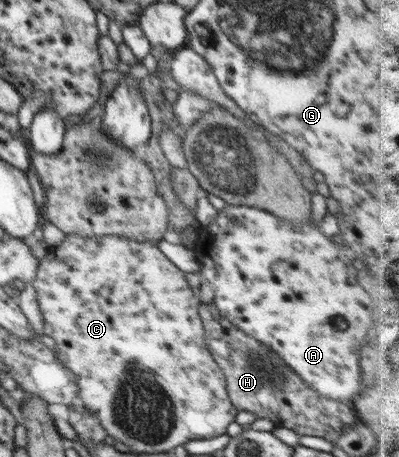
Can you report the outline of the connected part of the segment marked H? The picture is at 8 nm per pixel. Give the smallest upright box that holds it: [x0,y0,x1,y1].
[199,302,358,441]

